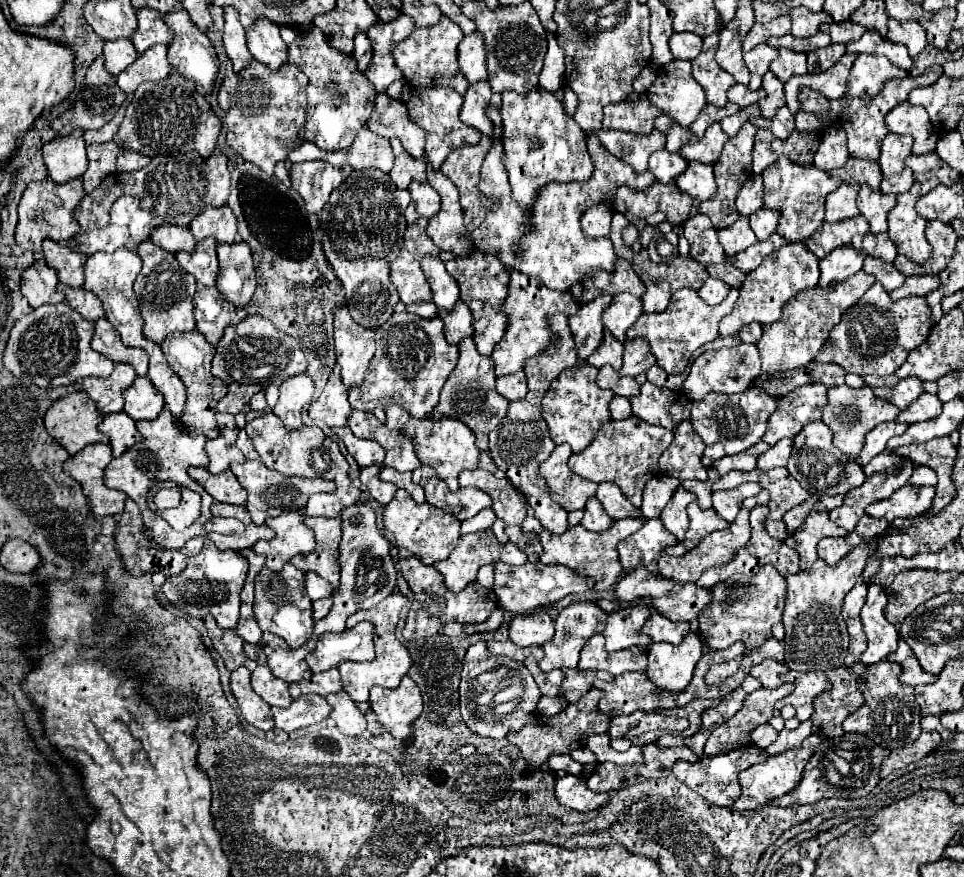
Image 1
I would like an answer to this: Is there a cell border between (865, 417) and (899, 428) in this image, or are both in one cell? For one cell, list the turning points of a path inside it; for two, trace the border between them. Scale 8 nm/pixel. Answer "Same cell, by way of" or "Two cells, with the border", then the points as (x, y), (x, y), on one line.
Two cells, with the border (851, 456), (856, 456), (860, 453), (865, 436), (874, 427), (896, 420)

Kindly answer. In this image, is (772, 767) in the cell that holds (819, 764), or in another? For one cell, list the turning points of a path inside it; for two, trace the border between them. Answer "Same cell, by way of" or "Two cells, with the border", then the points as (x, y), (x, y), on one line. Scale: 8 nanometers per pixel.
Two cells, with the border (769, 804), (772, 799), (786, 795), (786, 793), (793, 791), (800, 784), (804, 767), (820, 746), (823, 738)

